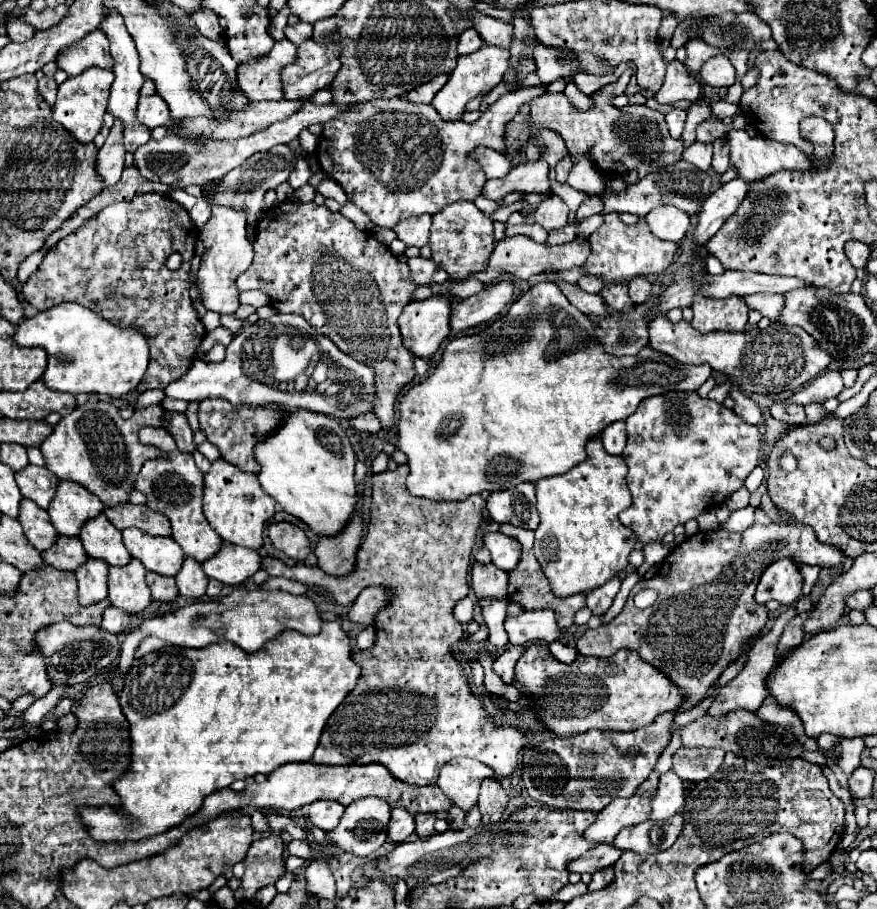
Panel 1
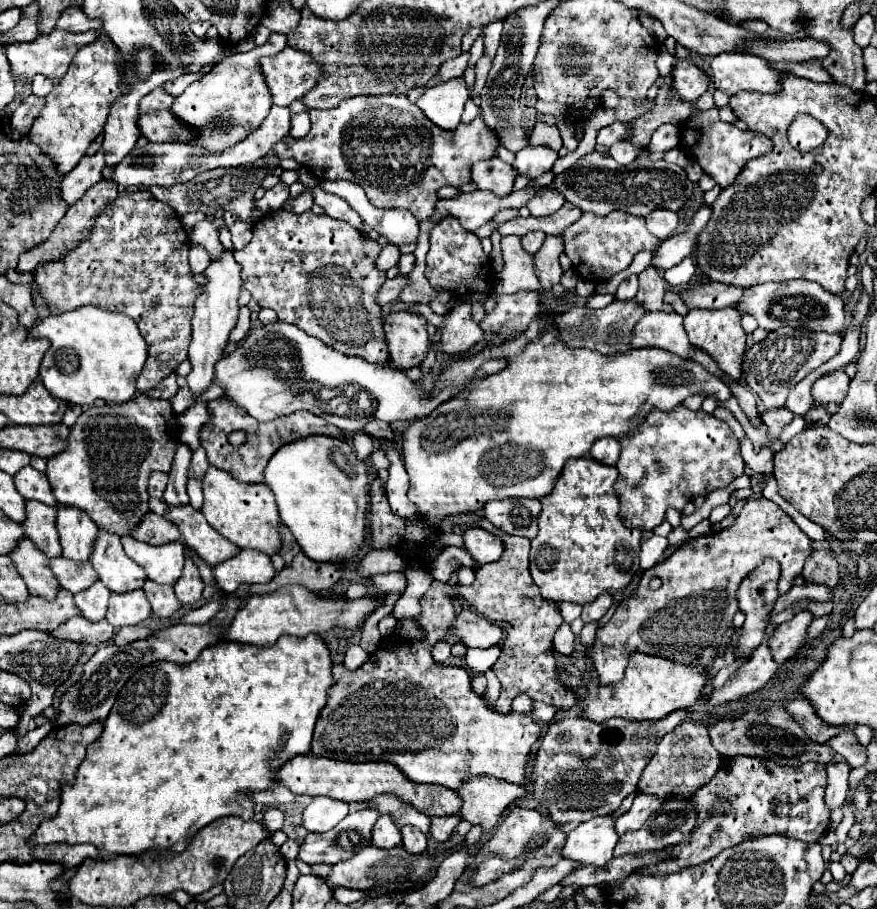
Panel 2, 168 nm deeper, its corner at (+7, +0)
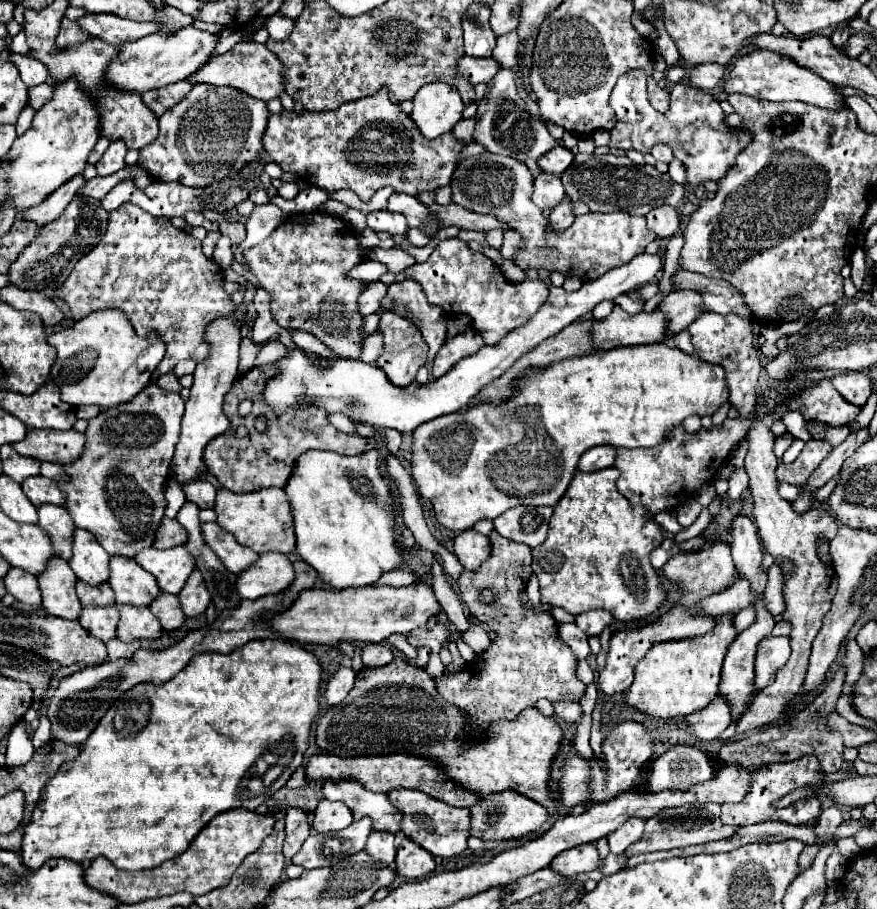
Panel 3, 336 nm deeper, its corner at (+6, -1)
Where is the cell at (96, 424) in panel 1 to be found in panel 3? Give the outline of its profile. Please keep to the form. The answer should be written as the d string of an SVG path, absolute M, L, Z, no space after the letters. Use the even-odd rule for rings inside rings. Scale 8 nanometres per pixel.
M149 383L133 401L105 409L93 417L85 431L87 443L83 455L73 463L63 465L67 481L57 481L57 485L65 495L65 509L69 509L75 525L91 531L109 555L135 557L141 549L151 547L155 539L155 531L165 511L163 489L169 479L169 465L179 437L183 405L185 403L177 393L165 393L155 383Z

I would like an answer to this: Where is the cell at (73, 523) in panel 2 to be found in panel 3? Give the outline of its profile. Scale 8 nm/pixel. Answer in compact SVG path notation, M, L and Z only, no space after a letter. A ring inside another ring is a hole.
M75 529L69 565L75 575L89 585L99 585L109 577L109 553L97 545L97 539L87 529Z

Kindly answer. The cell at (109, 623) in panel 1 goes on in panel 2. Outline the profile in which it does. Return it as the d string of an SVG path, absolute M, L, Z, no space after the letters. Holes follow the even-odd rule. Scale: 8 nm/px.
M72 616L64 624L60 624L56 630L52 630L50 636L60 638L60 640L78 642L82 646L90 646L90 644L100 646L100 644L106 644L112 640L114 628L106 620L92 624L90 620L84 620L82 616Z

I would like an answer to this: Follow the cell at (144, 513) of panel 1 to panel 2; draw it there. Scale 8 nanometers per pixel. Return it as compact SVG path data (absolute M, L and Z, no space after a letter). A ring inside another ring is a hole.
M150 512L142 520L140 528L136 528L136 532L132 532L132 538L140 540L140 542L148 542L152 546L162 546L162 544L180 540L180 530L174 522L164 520L162 516L156 516L154 512Z

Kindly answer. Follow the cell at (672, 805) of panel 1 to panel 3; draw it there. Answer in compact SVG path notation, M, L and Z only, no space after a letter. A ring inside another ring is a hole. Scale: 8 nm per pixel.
M631 817L629 821L625 821L625 825L621 825L617 831L607 835L611 853L615 853L615 855L625 853L625 849L641 837L643 829L645 829L645 821L641 821L639 817Z

